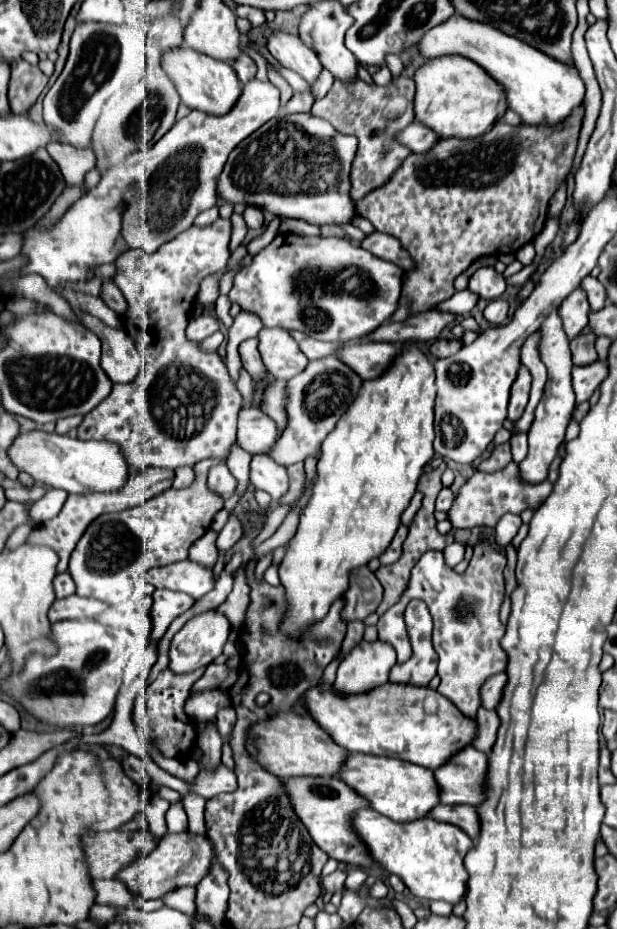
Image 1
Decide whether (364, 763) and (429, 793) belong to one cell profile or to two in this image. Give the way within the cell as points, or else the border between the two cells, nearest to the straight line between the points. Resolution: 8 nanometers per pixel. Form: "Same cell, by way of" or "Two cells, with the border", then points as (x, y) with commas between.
Same cell, by way of (373, 761)

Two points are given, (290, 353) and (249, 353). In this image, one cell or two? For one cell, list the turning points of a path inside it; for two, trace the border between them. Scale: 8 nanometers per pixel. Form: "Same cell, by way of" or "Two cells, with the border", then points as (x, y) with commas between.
Two cells, with the border (257, 337), (259, 340), (259, 351), (262, 357), (262, 362), (264, 363), (265, 369), (267, 370), (269, 376)

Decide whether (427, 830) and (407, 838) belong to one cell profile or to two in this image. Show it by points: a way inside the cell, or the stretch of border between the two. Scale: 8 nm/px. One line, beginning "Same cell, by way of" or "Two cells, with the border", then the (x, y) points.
Same cell, by way of (417, 831)

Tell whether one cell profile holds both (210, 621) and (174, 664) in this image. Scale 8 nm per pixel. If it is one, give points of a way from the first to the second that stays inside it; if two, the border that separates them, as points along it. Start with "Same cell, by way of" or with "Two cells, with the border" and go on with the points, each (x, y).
Same cell, by way of (189, 662)

